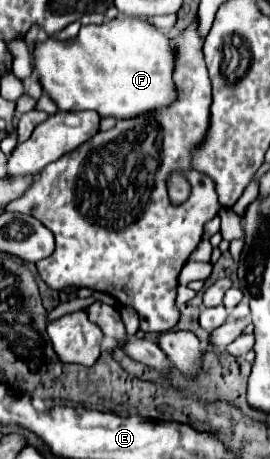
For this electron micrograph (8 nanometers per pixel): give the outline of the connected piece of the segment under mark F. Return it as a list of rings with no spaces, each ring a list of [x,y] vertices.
[[[116,17],[112,21],[106,21],[102,25],[84,25],[78,35],[74,39],[68,39],[68,41],[60,41],[56,37],[46,37],[44,41],[36,41],[34,47],[32,47],[32,55],[34,55],[34,69],[38,71],[38,81],[42,85],[42,89],[46,91],[46,95],[56,103],[56,107],[60,111],[86,111],[86,109],[92,109],[92,111],[98,111],[102,117],[116,117],[116,119],[128,119],[128,117],[136,117],[144,111],[152,111],[152,109],[158,109],[158,107],[164,107],[166,103],[170,105],[174,99],[176,99],[176,93],[172,89],[172,69],[174,69],[174,61],[172,61],[172,47],[170,47],[170,41],[166,35],[162,35],[154,25],[150,25],[148,21],[144,19],[138,19],[138,17]]]

